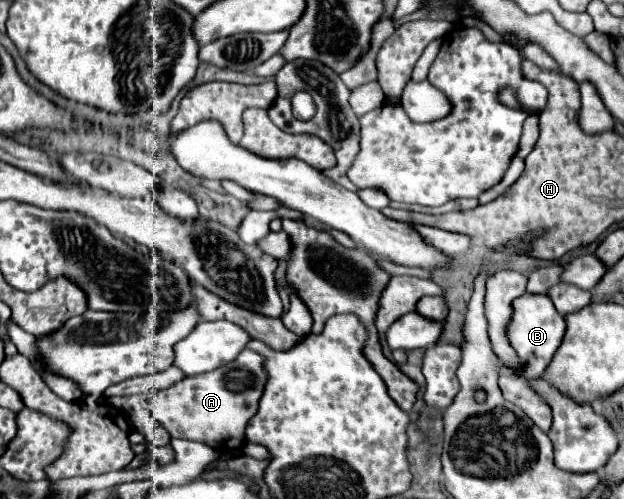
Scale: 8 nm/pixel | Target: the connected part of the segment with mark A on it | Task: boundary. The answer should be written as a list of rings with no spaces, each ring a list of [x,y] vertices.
[[[244,349],[232,363],[226,363],[216,371],[192,375],[176,383],[176,387],[148,395],[146,409],[172,437],[200,441],[216,451],[230,451],[244,445],[246,423],[258,411],[266,381],[264,357],[252,349]]]

